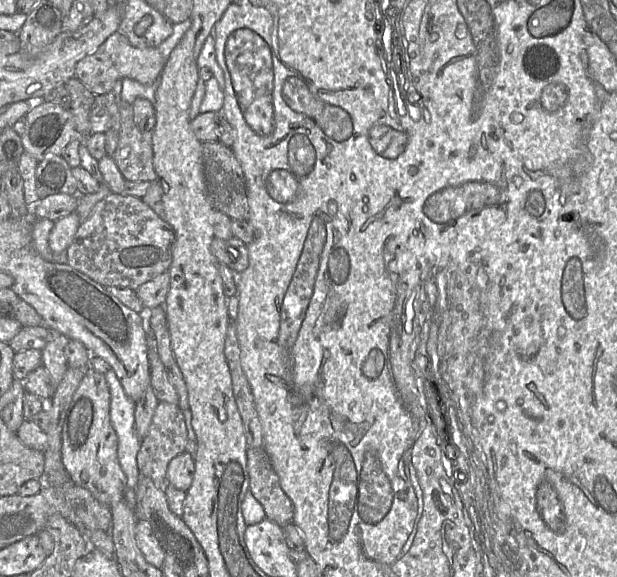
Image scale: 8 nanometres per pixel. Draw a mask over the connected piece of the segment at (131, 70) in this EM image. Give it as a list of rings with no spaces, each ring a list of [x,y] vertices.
[[[117,31],[96,51],[76,64],[75,78],[95,96],[100,96],[121,85],[124,78],[133,79],[143,85],[151,85],[161,75],[165,64],[165,59],[156,47],[136,48],[130,44],[126,36]]]

